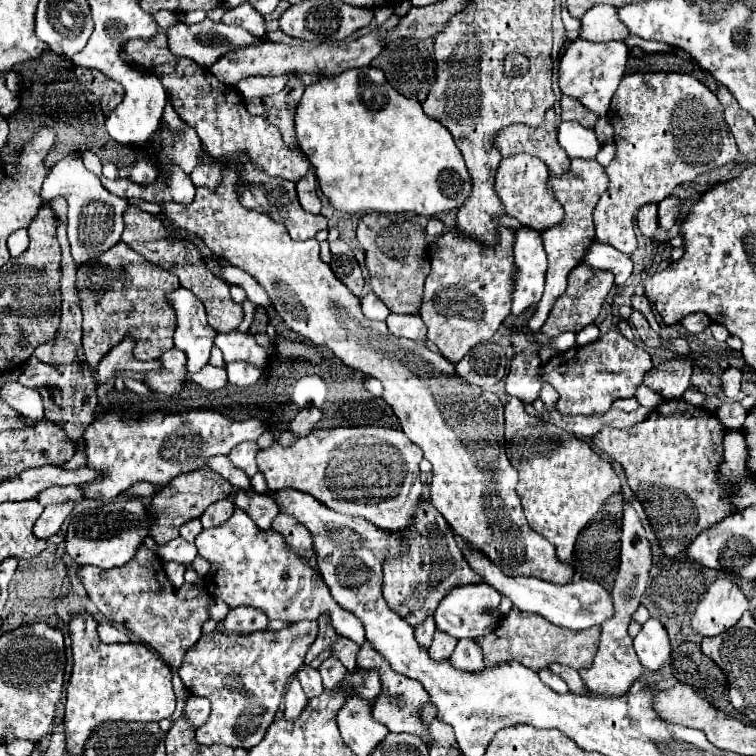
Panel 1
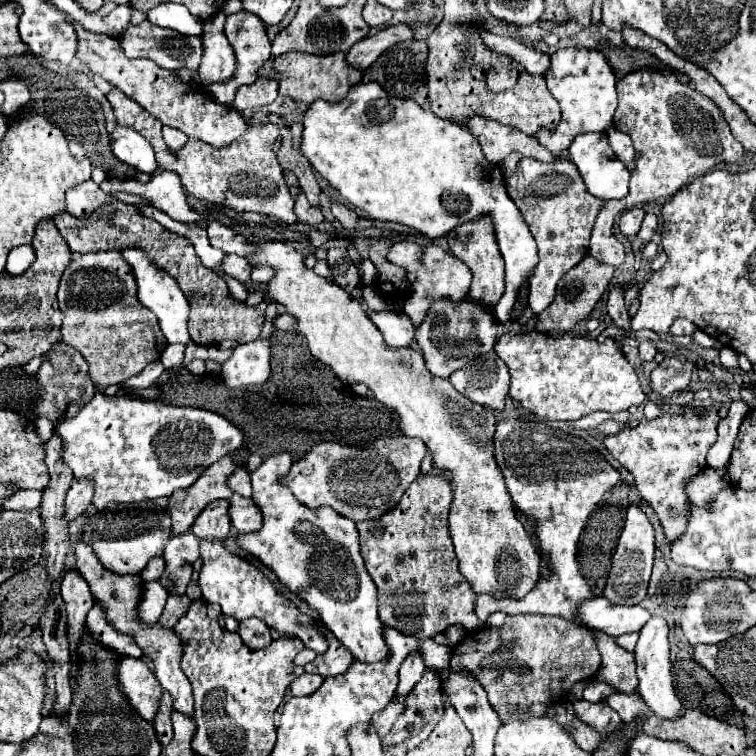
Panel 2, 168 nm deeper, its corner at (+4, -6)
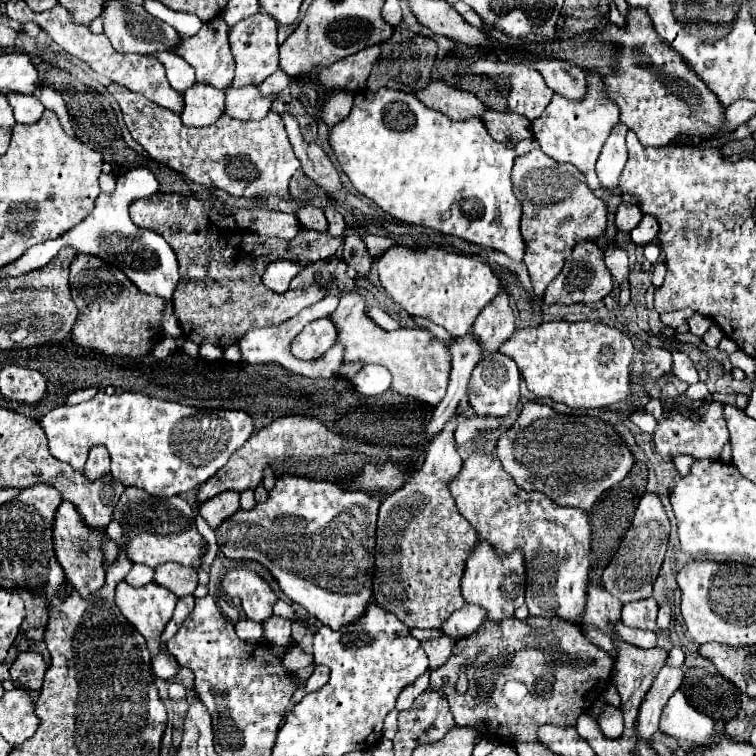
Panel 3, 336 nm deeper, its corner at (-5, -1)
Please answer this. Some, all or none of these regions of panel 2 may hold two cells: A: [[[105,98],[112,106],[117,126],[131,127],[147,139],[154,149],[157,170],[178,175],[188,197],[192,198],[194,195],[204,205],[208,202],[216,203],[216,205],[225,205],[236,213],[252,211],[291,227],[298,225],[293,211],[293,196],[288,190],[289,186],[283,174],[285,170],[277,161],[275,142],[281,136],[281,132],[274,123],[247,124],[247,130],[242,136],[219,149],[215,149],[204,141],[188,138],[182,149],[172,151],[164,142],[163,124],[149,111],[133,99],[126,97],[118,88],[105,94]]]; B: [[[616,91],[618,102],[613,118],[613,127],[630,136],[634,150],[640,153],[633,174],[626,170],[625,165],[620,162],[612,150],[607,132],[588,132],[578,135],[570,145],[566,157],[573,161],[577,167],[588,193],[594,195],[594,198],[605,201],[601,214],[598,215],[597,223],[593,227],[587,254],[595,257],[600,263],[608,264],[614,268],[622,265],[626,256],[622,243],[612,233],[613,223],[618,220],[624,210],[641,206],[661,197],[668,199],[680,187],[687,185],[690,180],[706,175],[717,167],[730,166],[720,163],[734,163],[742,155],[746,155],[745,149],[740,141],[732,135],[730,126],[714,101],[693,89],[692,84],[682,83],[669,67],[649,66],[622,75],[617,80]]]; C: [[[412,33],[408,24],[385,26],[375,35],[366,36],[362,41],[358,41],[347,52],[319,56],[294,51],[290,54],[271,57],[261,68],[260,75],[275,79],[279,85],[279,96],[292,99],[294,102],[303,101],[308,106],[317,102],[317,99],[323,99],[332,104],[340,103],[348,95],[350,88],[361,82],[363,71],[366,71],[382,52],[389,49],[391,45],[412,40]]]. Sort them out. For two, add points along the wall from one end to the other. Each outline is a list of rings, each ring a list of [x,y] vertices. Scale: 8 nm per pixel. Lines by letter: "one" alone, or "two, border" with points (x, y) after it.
A: one
B: two, border (631, 174), (628, 179), (627, 194), (619, 200), (609, 199), (605, 202)
C: two, border (346, 52), (344, 55), (345, 60), (362, 71)

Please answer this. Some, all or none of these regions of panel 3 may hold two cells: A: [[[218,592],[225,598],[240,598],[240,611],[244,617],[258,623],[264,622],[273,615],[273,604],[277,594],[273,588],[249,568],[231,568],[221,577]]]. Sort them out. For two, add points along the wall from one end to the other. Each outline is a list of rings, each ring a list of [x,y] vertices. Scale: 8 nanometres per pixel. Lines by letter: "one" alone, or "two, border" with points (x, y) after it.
A: one

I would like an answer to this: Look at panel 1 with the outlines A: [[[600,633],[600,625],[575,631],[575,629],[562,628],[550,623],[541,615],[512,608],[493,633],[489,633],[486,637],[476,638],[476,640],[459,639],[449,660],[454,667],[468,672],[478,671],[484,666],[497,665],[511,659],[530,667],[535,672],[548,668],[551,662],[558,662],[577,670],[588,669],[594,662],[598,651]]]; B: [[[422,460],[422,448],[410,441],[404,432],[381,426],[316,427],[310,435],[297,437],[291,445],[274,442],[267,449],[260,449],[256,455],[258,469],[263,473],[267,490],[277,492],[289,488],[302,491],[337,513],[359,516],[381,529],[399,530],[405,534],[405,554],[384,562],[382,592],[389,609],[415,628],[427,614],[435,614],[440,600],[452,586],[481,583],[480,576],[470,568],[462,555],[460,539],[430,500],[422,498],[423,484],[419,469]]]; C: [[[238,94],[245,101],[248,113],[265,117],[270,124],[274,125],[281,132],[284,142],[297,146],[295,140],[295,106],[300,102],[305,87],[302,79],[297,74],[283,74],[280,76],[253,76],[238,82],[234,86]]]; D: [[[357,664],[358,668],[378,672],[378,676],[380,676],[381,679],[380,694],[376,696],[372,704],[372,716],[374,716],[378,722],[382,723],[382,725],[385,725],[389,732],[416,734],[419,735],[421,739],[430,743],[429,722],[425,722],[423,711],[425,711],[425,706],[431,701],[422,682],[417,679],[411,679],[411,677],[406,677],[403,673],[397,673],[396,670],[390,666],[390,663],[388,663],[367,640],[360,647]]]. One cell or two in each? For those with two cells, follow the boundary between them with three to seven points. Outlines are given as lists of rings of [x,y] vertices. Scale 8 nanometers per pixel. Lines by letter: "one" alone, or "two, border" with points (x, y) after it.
A: two, border (475, 640), (481, 648), (485, 665)
B: two, border (423, 500), (419, 504), (415, 521), (410, 527), (402, 531)
C: two, border (292, 75), (280, 92), (255, 97), (245, 102)
D: one

